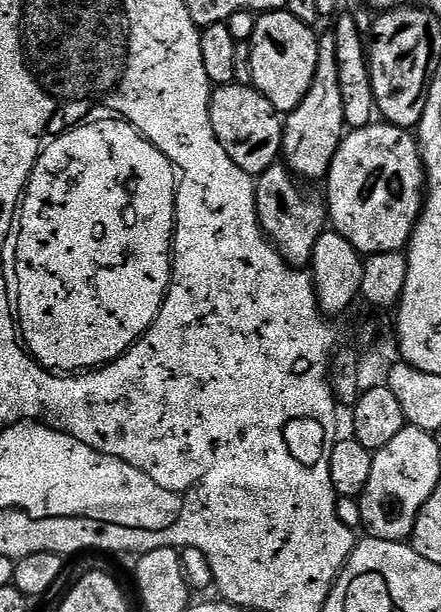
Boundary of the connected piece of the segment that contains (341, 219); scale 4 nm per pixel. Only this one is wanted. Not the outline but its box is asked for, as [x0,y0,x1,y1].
[324,120,425,254]

